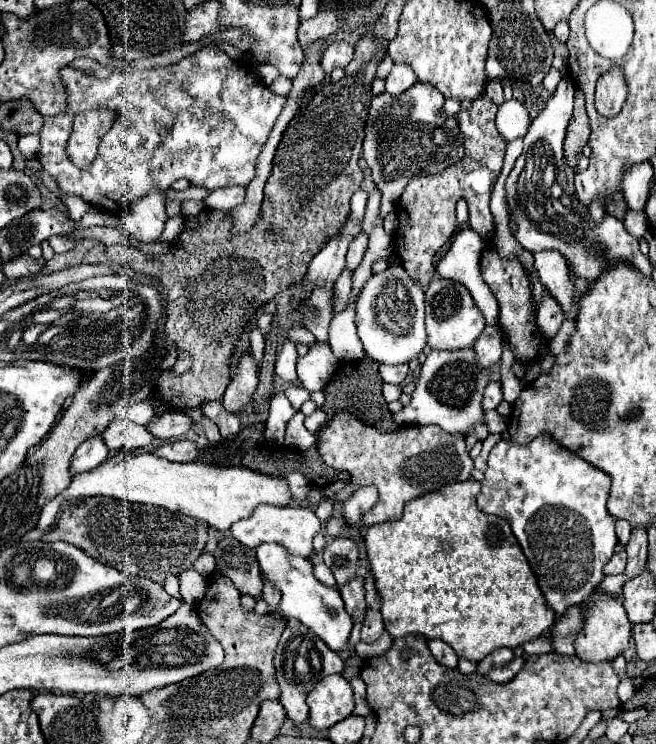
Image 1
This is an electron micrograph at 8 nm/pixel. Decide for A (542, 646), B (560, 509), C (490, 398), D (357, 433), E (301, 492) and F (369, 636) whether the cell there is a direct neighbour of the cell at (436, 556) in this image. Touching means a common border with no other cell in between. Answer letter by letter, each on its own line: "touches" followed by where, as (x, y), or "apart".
A: touches (533, 639)
B: touches (521, 550)
C: apart
D: touches (414, 498)
E: apart
F: touches (381, 616)

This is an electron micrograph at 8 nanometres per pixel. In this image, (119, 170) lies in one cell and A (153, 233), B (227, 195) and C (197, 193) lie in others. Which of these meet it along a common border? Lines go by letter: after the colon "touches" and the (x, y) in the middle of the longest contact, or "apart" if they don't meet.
A: touches (148, 190)
B: touches (227, 186)
C: touches (200, 187)

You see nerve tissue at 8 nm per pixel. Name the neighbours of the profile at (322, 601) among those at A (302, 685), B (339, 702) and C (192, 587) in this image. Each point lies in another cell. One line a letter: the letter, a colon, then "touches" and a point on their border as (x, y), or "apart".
A: touches (314, 633)
B: apart
C: apart

